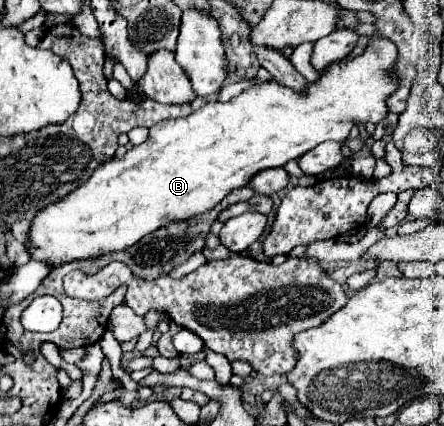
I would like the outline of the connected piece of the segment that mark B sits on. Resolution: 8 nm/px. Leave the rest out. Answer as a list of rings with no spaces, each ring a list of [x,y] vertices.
[[[376,38],[362,56],[338,62],[338,66],[322,74],[318,82],[308,84],[306,94],[294,94],[294,90],[286,90],[272,80],[254,84],[224,104],[208,102],[186,118],[158,122],[154,128],[150,128],[144,144],[130,148],[122,158],[112,158],[100,164],[82,186],[34,216],[26,240],[30,258],[58,268],[68,262],[96,260],[98,256],[110,252],[128,250],[156,228],[178,220],[190,220],[212,210],[232,190],[248,186],[254,174],[268,168],[280,168],[326,140],[348,138],[350,130],[358,122],[380,122],[388,114],[384,102],[396,86],[396,78],[392,78],[394,60],[396,46],[384,38]]]

